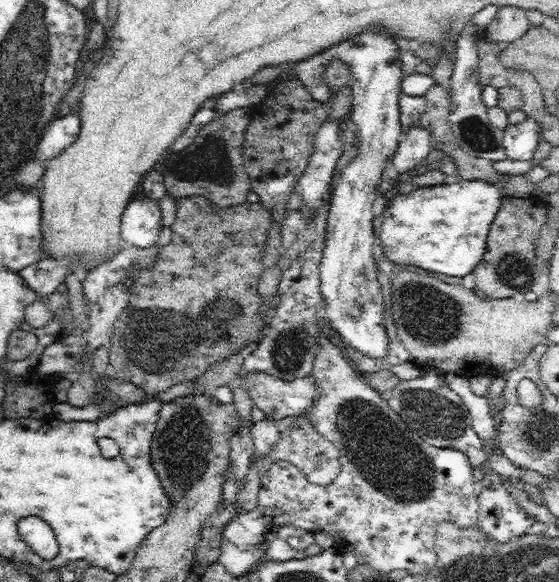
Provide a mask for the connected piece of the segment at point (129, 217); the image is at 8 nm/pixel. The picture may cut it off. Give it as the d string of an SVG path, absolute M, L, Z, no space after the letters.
M143 194L128 201L122 213L120 233L132 247L147 248L156 243L163 226L159 203Z

